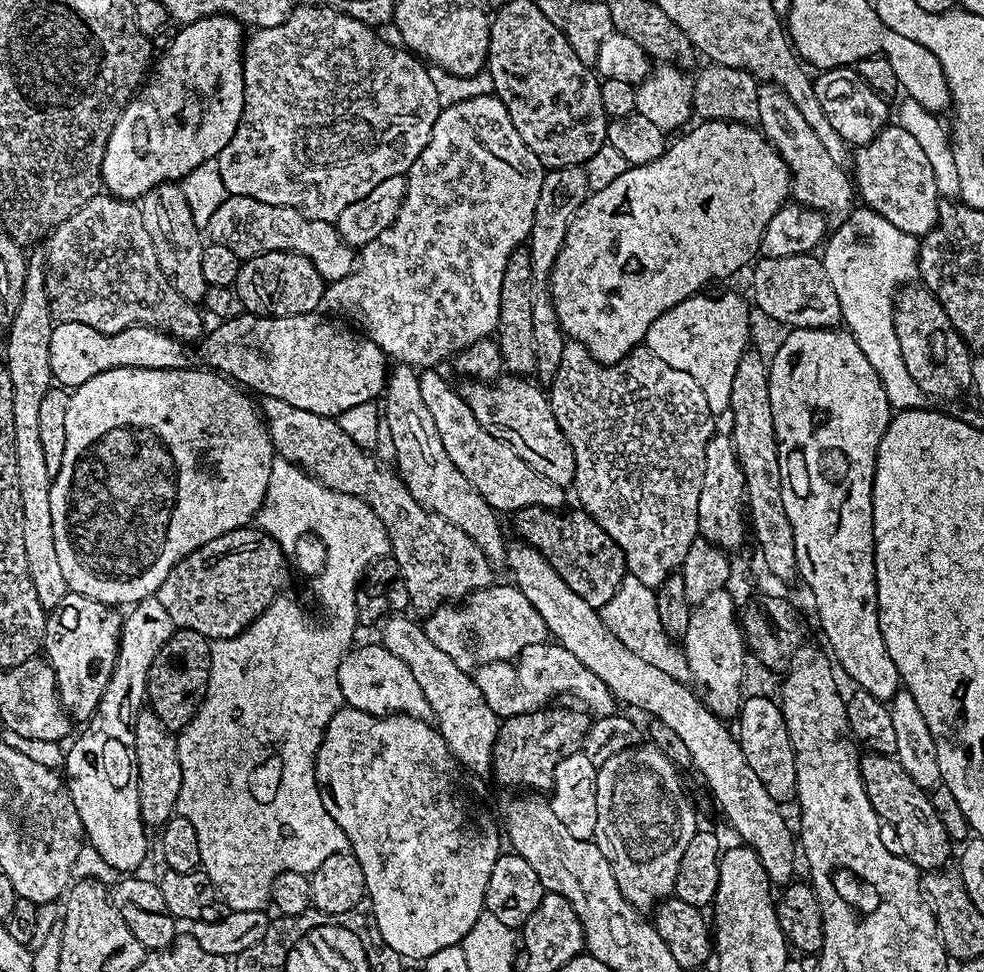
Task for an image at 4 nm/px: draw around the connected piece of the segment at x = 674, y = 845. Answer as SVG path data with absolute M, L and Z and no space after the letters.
M633 746L606 758L596 770L596 809L598 822L594 843L602 854L606 854L606 862L610 862L610 870L614 870L614 882L618 882L618 890L628 899L629 904L637 910L651 909L661 900L673 895L675 879L678 877L679 863L686 846L698 831L696 812L684 794L680 785L681 773L655 746L640 748Z

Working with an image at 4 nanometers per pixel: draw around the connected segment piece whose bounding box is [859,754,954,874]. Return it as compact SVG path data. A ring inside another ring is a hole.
M864 754L859 761L866 798L870 798L870 806L881 825L892 827L899 855L924 874L943 869L952 856L954 841L946 834L946 826L942 826L942 818L938 818L929 793L912 781L893 757Z

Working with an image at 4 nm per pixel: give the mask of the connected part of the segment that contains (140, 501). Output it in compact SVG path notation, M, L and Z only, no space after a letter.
M185 366L182 368L171 368L170 370L154 370L153 368L113 368L105 372L97 374L96 377L90 378L84 385L75 387L70 395L70 411L66 413L66 450L62 453L62 464L52 478L52 485L50 486L50 519L54 522L54 550L58 550L58 562L62 565L62 574L68 583L69 592L77 592L83 596L94 596L98 602L103 604L111 604L113 606L131 606L137 604L139 600L144 600L147 596L155 596L156 591L160 586L166 574L182 559L188 556L194 550L198 550L206 542L217 540L219 536L224 536L227 532L232 532L235 528L245 527L249 523L248 520L257 515L260 511L260 506L264 502L264 494L266 486L268 485L268 478L270 476L270 466L274 459L274 449L272 441L268 439L268 433L265 425L262 423L262 417L258 411L255 403L251 404L245 393L229 377L223 374L217 374L212 370L203 370L199 372L193 366Z

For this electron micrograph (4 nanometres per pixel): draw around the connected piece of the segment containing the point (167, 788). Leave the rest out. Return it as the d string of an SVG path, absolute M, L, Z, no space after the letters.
M140 710L136 724L131 725L136 739L136 769L138 770L138 806L140 817L149 829L159 829L176 812L182 786L182 766L176 749L177 737L150 710Z

